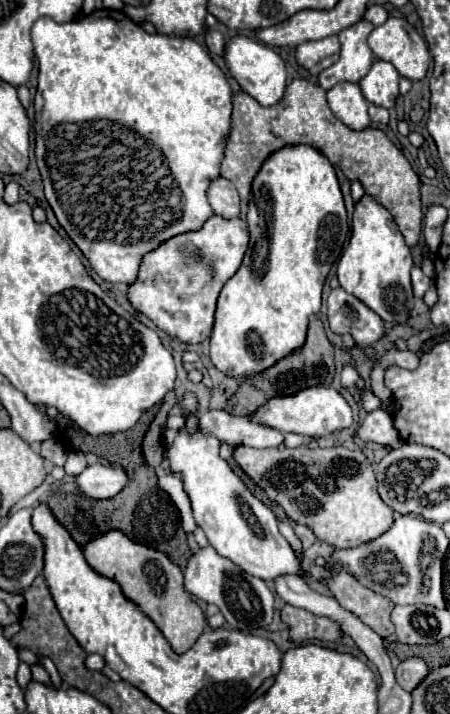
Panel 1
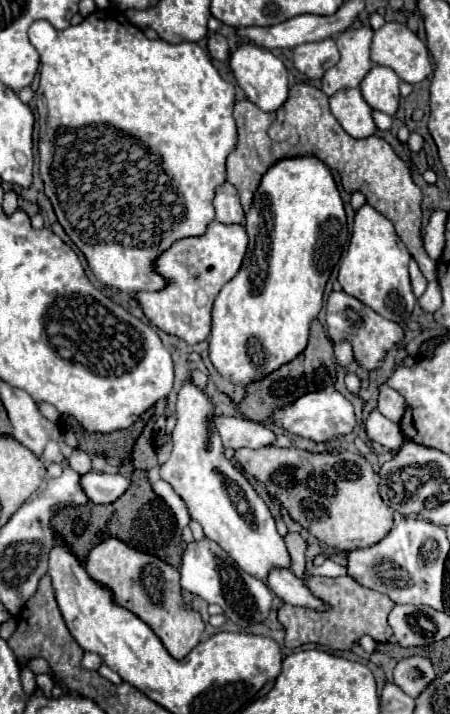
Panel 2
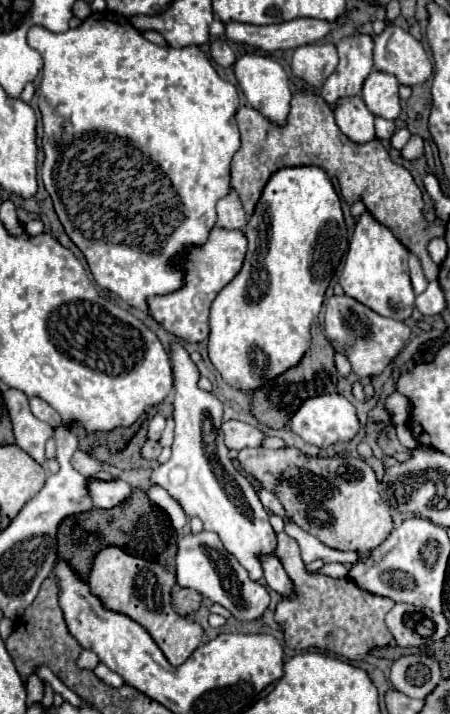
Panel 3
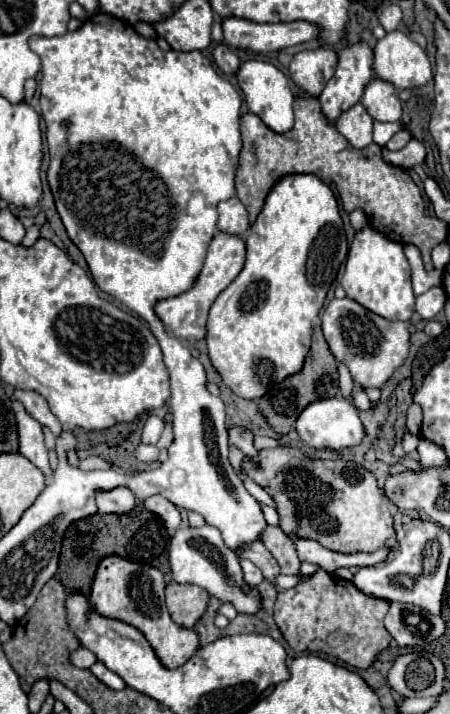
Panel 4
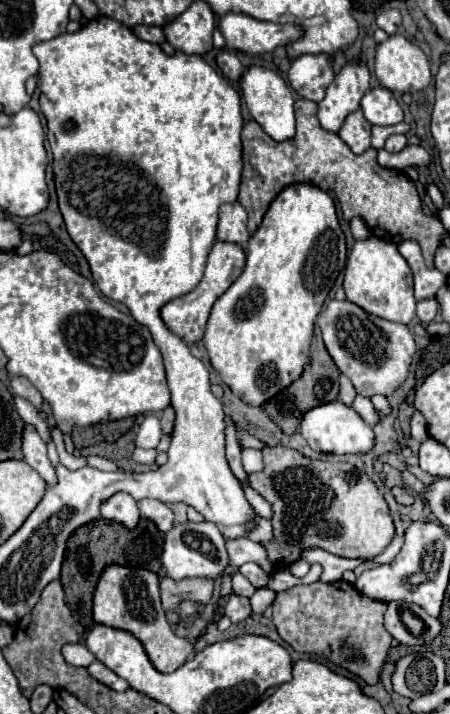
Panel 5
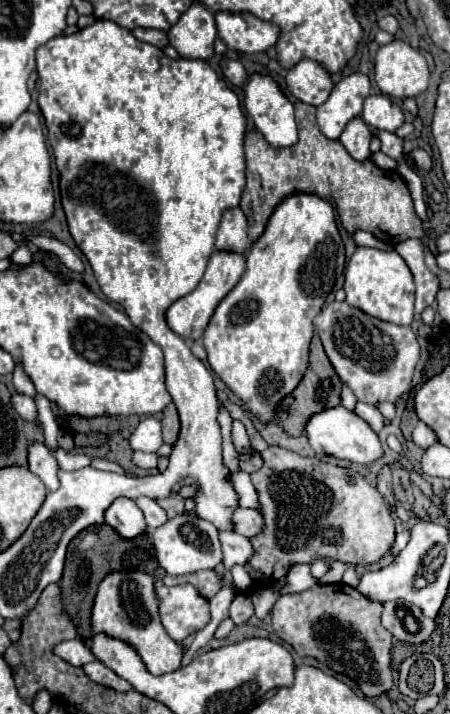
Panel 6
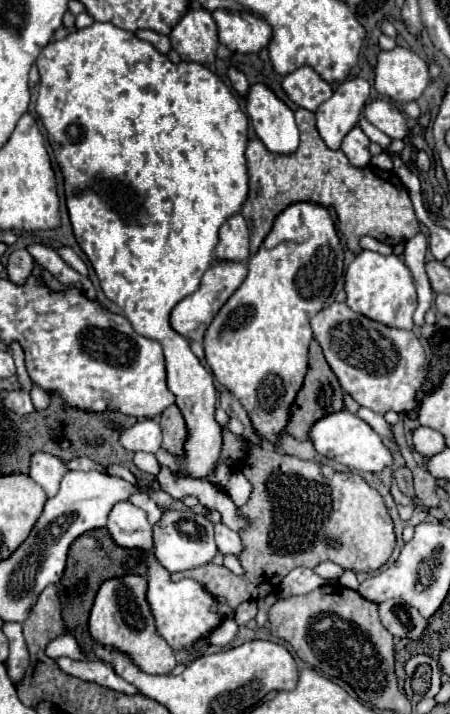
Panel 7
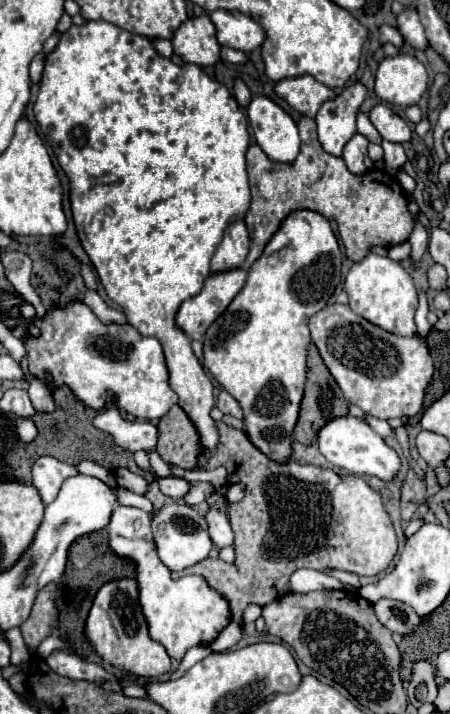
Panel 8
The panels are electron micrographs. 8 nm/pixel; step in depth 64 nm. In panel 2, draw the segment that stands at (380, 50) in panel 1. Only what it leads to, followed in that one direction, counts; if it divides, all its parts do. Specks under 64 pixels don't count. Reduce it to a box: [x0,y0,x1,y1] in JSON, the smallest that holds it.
[372,22,432,84]

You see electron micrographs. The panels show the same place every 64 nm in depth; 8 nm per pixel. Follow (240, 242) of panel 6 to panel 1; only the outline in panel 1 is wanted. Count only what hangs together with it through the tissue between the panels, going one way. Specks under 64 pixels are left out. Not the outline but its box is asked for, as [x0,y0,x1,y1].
[208,176,240,218]

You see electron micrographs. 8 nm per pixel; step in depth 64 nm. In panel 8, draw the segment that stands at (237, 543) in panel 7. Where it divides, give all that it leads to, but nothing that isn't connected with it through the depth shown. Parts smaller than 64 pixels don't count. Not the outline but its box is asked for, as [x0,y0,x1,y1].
[206,510,234,548]

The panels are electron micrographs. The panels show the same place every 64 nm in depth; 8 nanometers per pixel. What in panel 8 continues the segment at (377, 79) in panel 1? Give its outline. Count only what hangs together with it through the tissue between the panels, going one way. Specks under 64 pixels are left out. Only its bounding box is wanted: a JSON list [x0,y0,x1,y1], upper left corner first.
[368,104,410,142]

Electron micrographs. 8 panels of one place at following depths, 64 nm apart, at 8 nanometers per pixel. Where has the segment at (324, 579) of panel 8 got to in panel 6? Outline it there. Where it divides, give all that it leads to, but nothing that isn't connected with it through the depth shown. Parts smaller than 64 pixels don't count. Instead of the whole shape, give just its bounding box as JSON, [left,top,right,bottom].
[280,564,318,592]

